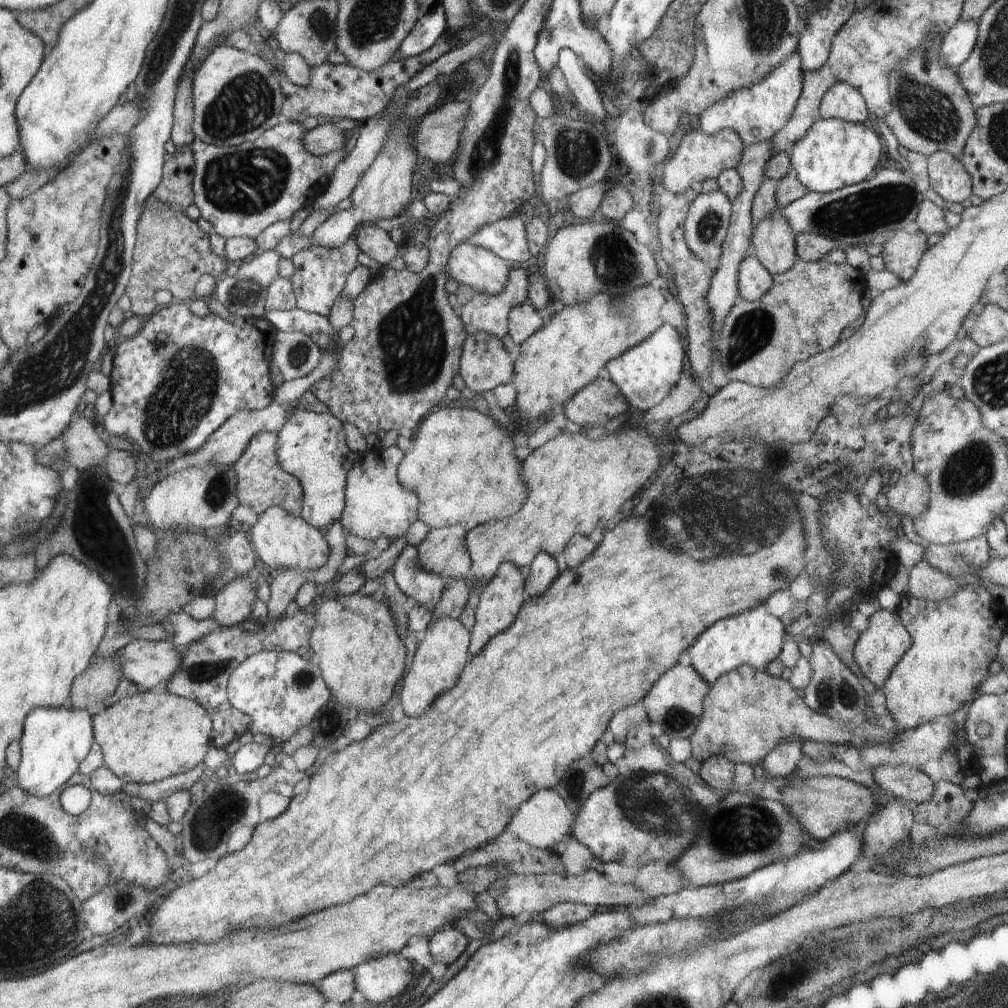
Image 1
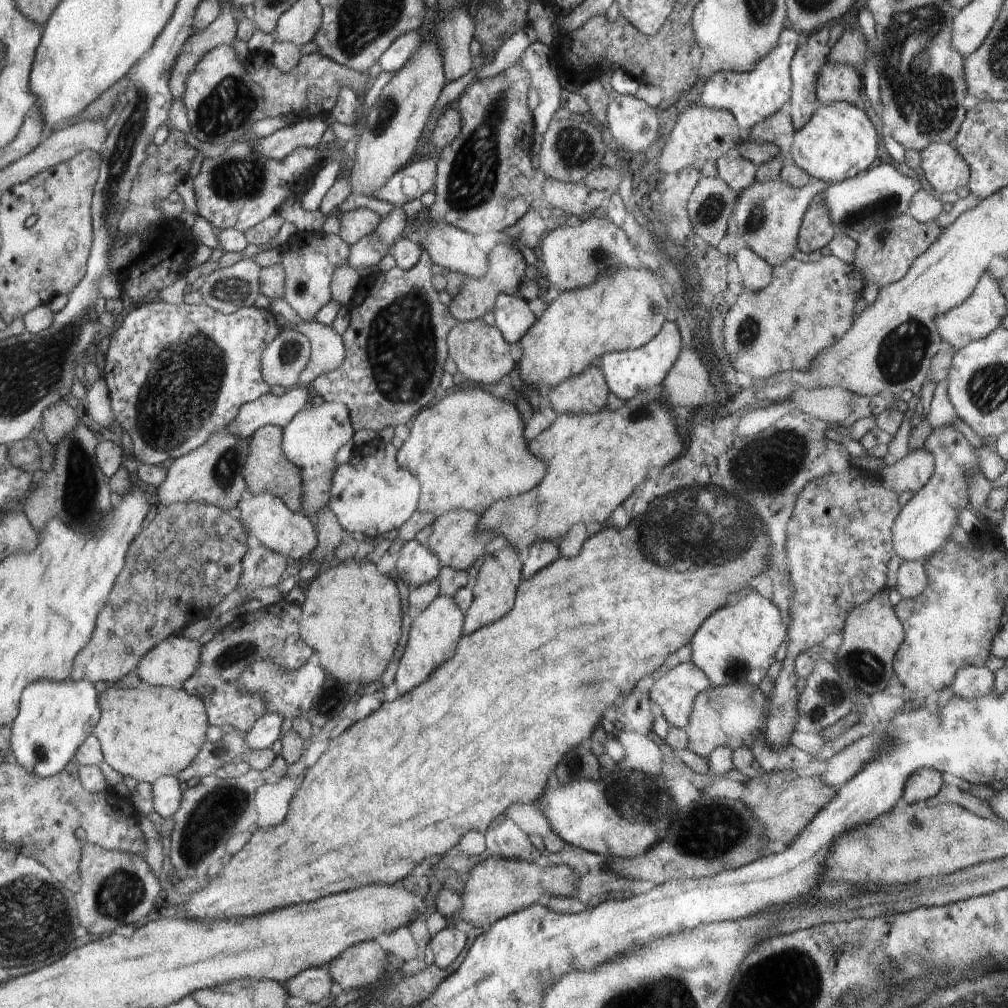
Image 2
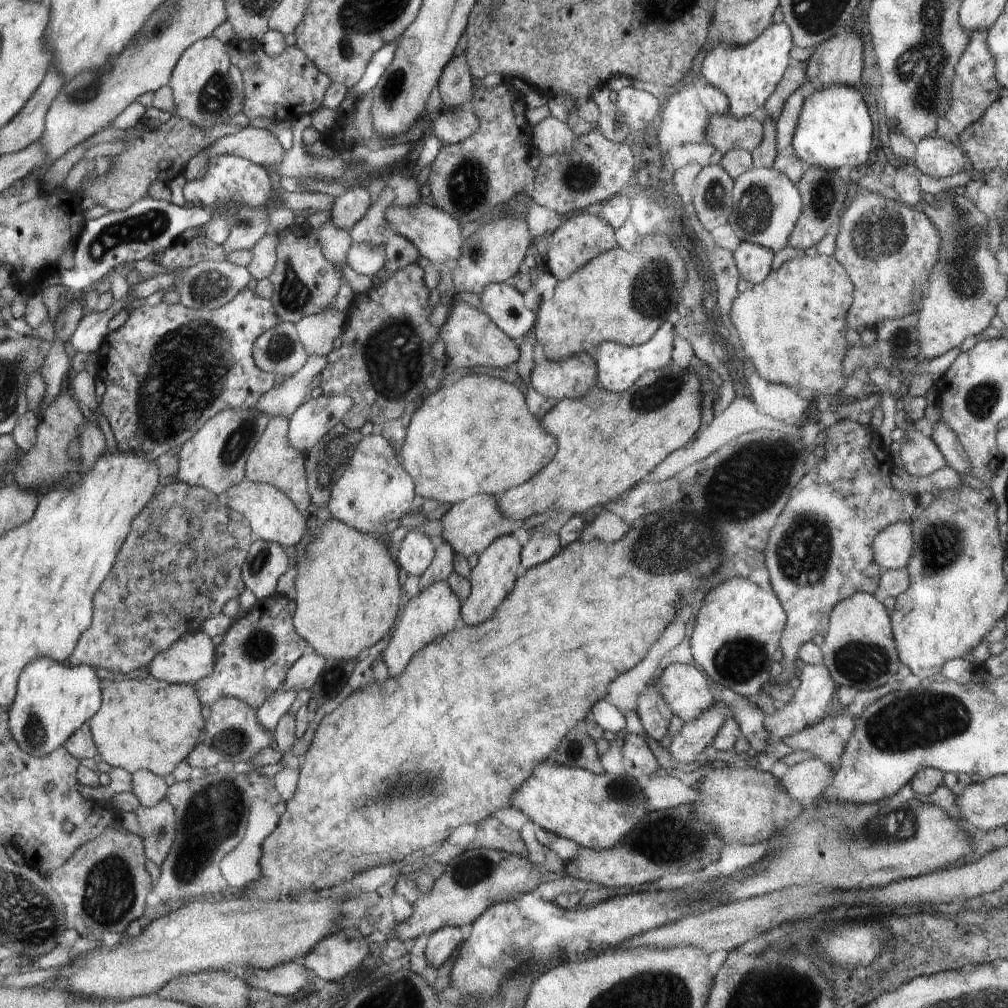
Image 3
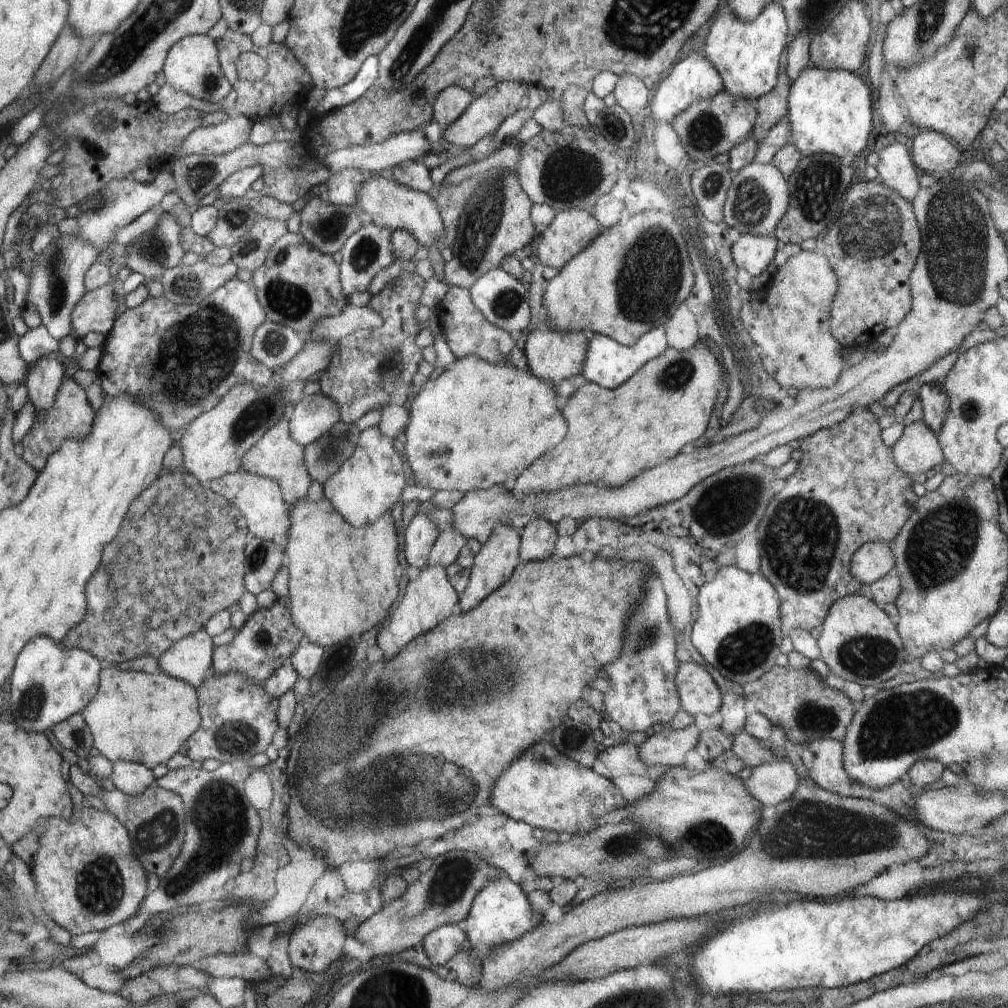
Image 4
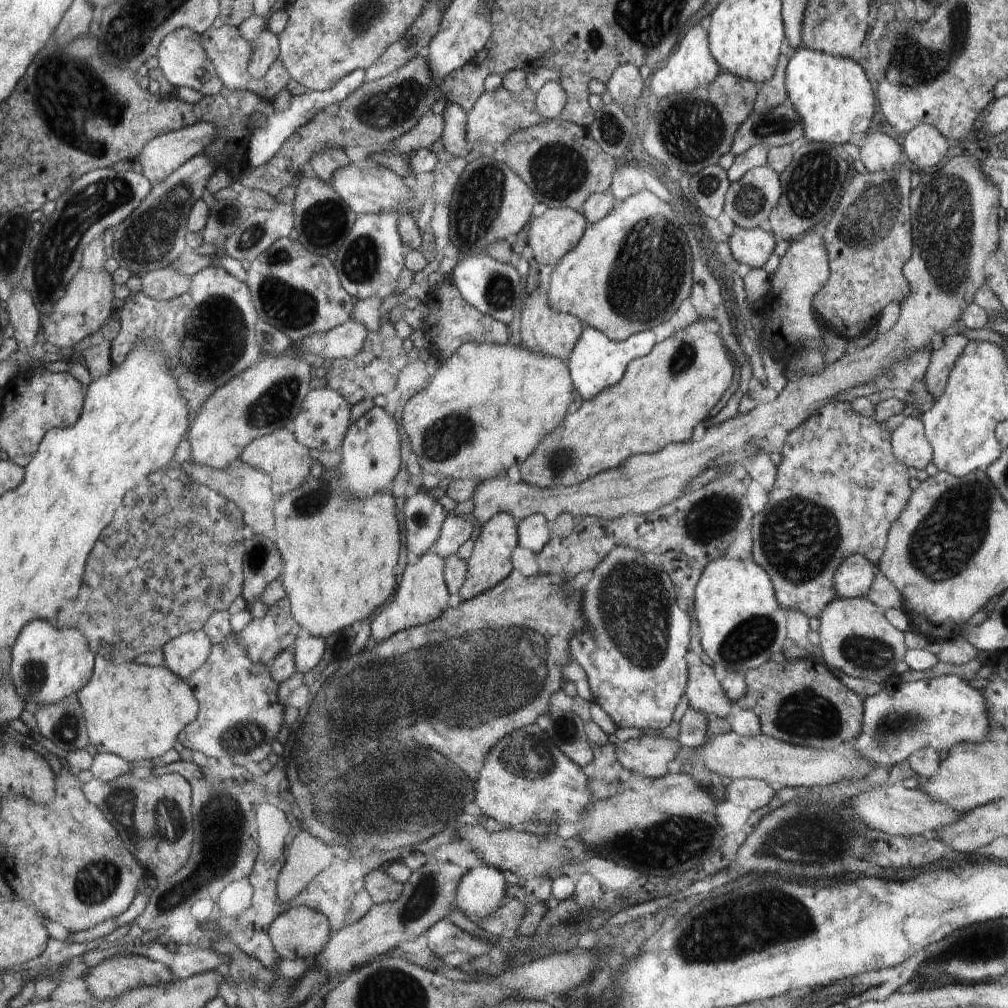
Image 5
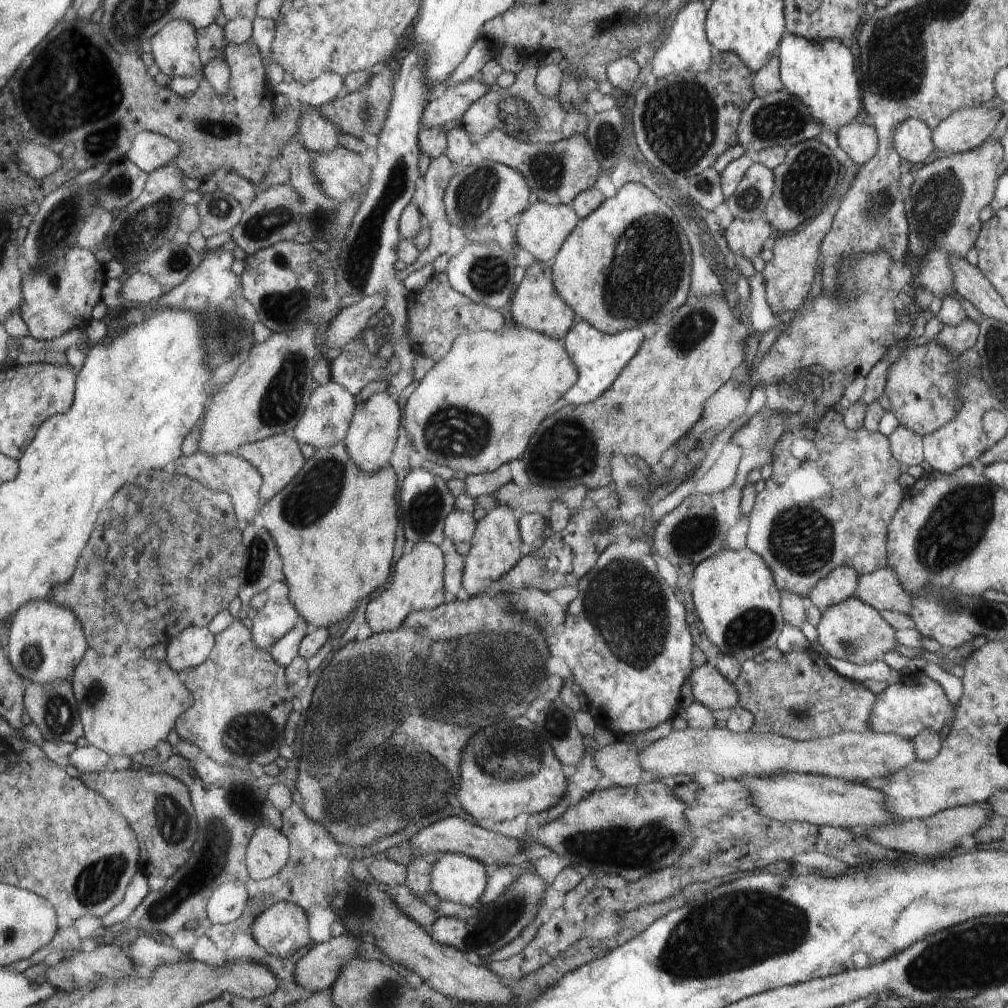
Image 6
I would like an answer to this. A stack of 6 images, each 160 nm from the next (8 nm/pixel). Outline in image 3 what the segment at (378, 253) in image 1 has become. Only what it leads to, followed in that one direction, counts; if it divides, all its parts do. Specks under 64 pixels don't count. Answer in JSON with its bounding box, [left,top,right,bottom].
[330,187,372,232]

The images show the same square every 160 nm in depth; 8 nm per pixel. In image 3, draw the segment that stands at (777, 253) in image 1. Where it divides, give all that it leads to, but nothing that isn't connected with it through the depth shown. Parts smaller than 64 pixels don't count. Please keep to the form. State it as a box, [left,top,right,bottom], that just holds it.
[728,166,804,253]

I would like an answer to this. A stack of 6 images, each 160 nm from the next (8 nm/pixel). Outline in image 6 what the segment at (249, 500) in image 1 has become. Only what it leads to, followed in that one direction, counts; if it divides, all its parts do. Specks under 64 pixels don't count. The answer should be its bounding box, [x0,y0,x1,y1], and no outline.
[236,433,304,501]

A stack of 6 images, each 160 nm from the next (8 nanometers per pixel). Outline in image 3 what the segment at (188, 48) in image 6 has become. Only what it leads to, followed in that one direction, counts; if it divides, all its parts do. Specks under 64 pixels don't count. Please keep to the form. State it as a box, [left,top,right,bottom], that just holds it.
[169,37,244,130]

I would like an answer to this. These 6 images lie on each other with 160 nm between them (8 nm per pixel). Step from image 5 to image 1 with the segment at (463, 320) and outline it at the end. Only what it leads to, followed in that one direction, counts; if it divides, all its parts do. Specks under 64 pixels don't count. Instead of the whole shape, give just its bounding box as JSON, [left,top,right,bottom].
[459,333,512,395]

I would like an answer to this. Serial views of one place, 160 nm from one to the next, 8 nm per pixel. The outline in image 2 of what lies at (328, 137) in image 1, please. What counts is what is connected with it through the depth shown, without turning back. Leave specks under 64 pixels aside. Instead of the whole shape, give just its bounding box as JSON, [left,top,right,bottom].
[255,116,328,160]

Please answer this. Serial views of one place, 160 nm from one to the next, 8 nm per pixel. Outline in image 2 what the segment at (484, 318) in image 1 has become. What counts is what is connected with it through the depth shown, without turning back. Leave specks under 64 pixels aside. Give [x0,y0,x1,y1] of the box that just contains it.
[447,244,526,323]

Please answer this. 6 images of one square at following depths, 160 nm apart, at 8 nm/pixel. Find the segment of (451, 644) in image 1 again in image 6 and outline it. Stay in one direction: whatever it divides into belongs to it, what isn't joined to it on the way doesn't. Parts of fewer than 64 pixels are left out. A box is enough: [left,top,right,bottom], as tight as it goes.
[365,543,445,634]

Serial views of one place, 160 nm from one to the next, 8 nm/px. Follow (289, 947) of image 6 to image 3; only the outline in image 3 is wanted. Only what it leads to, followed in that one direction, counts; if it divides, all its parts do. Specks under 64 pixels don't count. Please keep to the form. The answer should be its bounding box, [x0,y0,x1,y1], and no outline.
[301,927,370,982]

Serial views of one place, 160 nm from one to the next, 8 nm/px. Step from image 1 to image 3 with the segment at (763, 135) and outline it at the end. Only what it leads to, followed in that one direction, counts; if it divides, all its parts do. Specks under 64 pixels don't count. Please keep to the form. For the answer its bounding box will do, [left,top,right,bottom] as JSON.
[701,23,792,118]

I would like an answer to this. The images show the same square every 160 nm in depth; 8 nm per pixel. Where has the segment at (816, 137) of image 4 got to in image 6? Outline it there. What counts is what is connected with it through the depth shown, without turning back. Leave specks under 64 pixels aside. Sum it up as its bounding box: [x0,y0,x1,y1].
[778,34,861,132]

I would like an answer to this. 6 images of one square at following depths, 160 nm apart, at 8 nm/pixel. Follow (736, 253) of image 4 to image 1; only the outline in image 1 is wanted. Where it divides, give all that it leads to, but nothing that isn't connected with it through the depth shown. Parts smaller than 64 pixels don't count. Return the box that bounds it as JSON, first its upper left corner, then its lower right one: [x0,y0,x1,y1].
[737,256,772,301]

